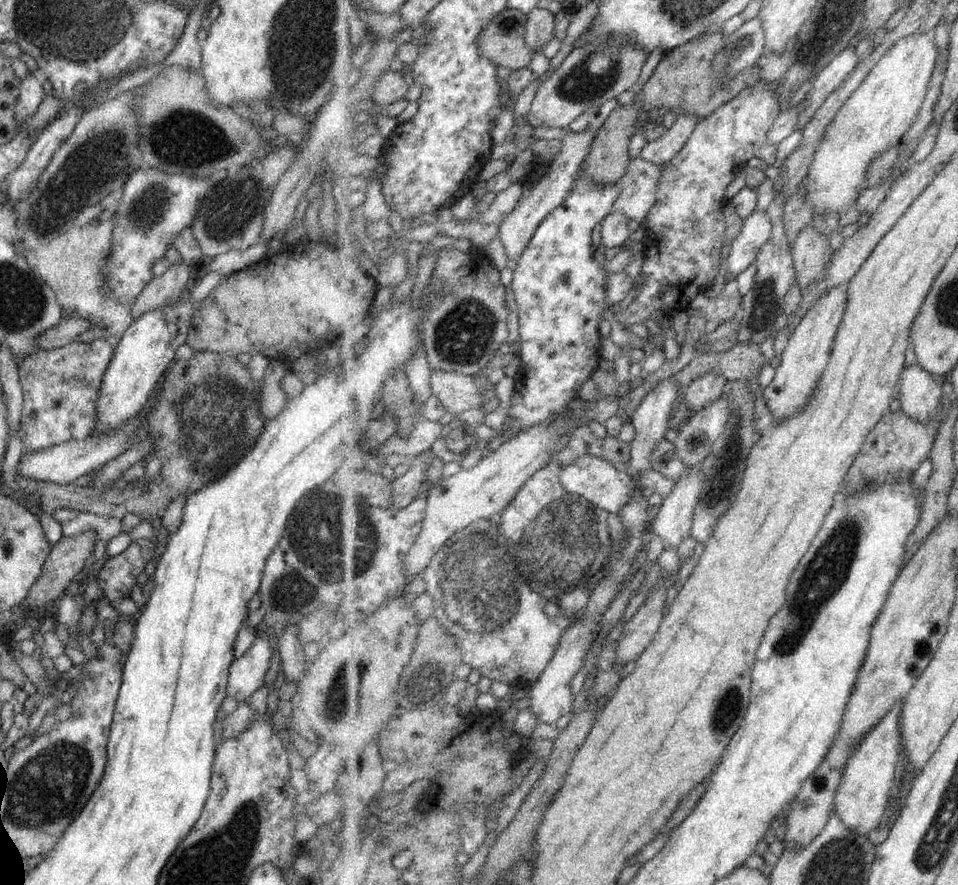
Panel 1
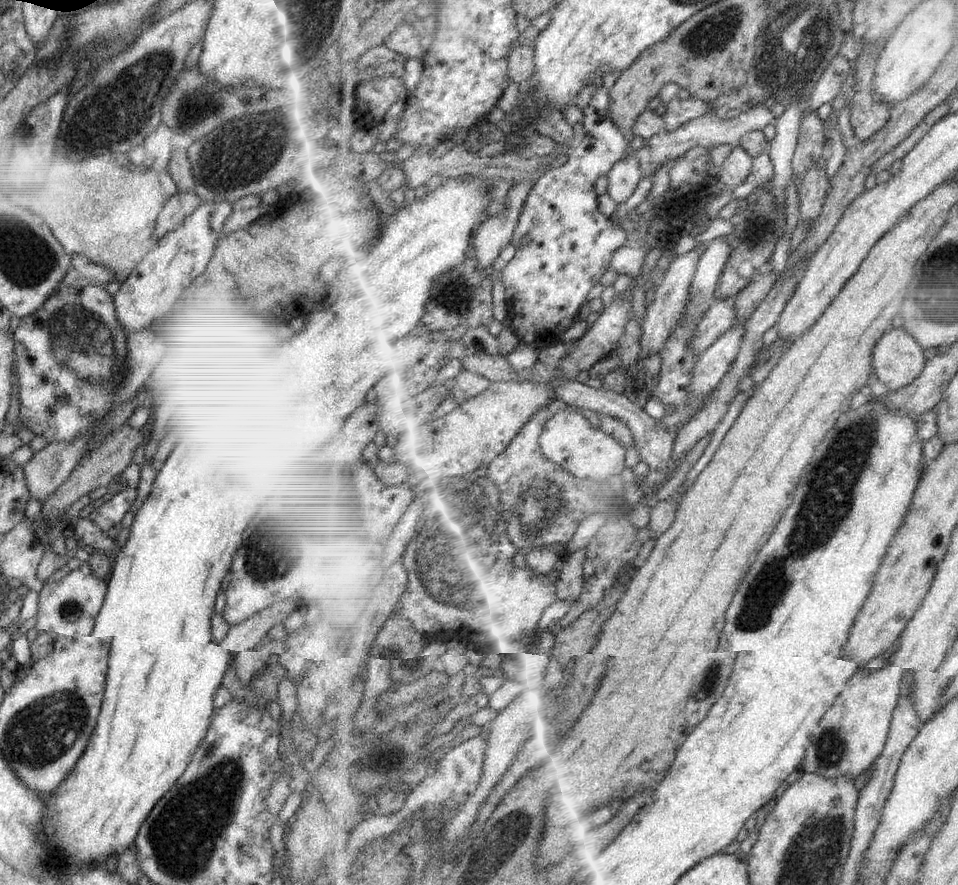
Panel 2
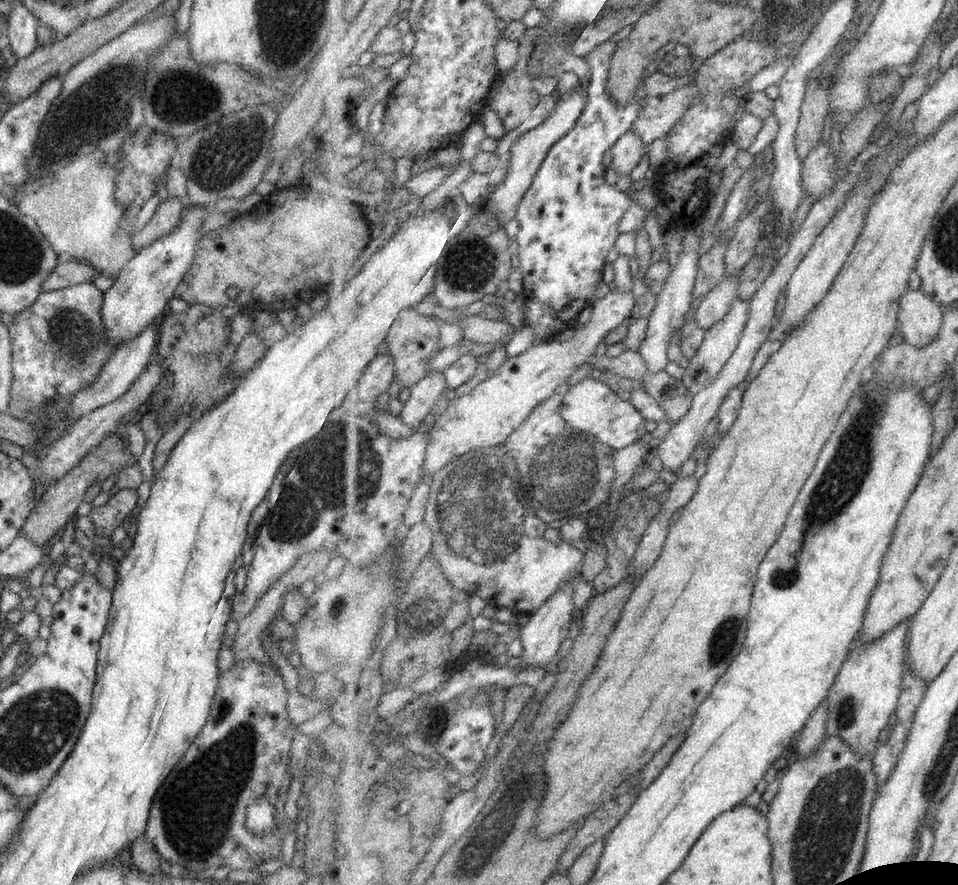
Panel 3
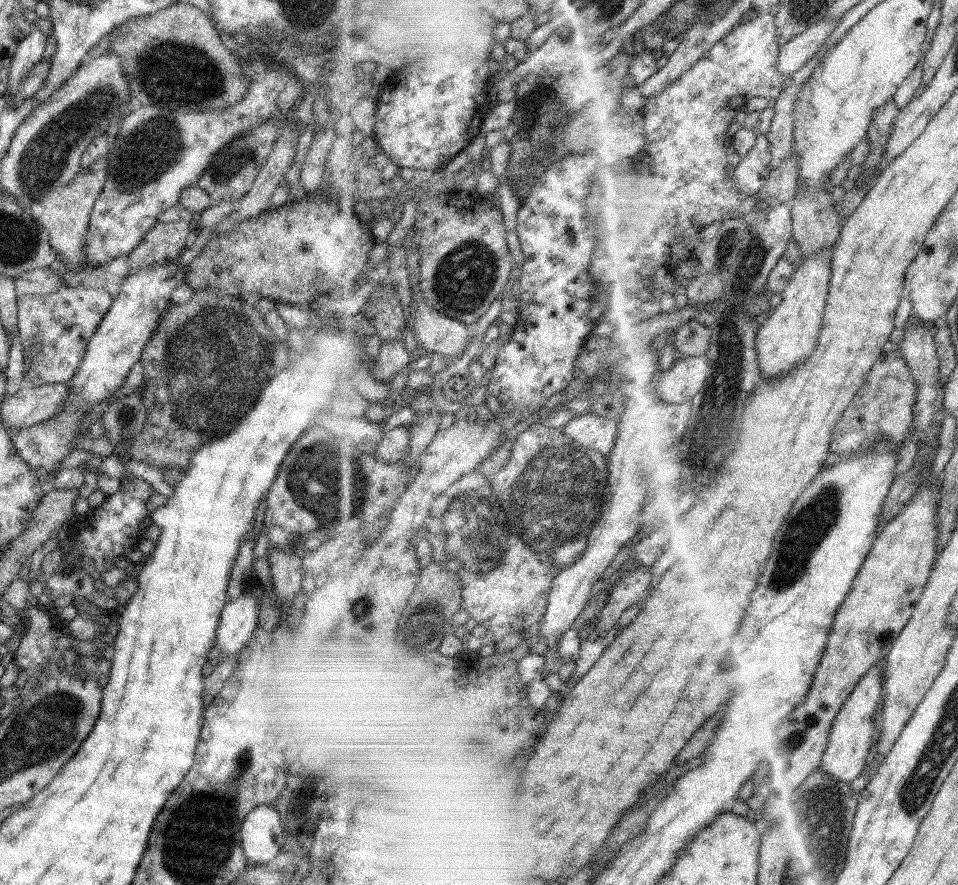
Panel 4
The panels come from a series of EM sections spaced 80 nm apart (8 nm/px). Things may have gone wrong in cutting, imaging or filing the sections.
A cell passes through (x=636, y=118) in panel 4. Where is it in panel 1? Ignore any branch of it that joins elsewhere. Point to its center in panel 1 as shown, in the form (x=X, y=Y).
(x=638, y=195)

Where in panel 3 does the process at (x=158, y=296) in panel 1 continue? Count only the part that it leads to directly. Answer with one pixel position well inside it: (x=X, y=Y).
(x=169, y=212)

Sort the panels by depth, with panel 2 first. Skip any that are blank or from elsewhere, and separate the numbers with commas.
2, 3, 1, 4

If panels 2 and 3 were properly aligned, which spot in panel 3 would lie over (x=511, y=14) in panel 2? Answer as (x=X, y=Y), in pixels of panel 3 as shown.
(x=496, y=9)

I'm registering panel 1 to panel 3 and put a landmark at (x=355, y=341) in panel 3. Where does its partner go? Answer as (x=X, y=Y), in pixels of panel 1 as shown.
(x=366, y=388)

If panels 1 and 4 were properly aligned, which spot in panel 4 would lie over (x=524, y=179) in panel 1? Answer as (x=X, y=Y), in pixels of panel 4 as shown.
(x=526, y=128)

